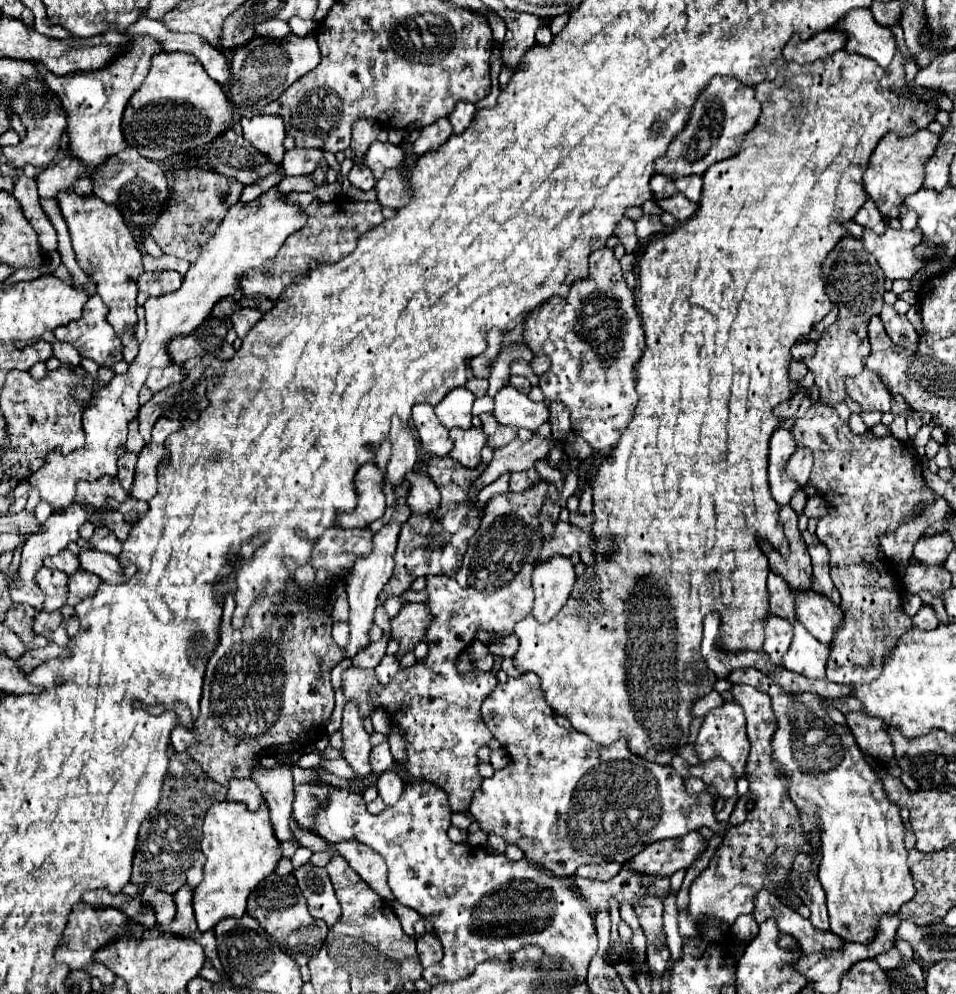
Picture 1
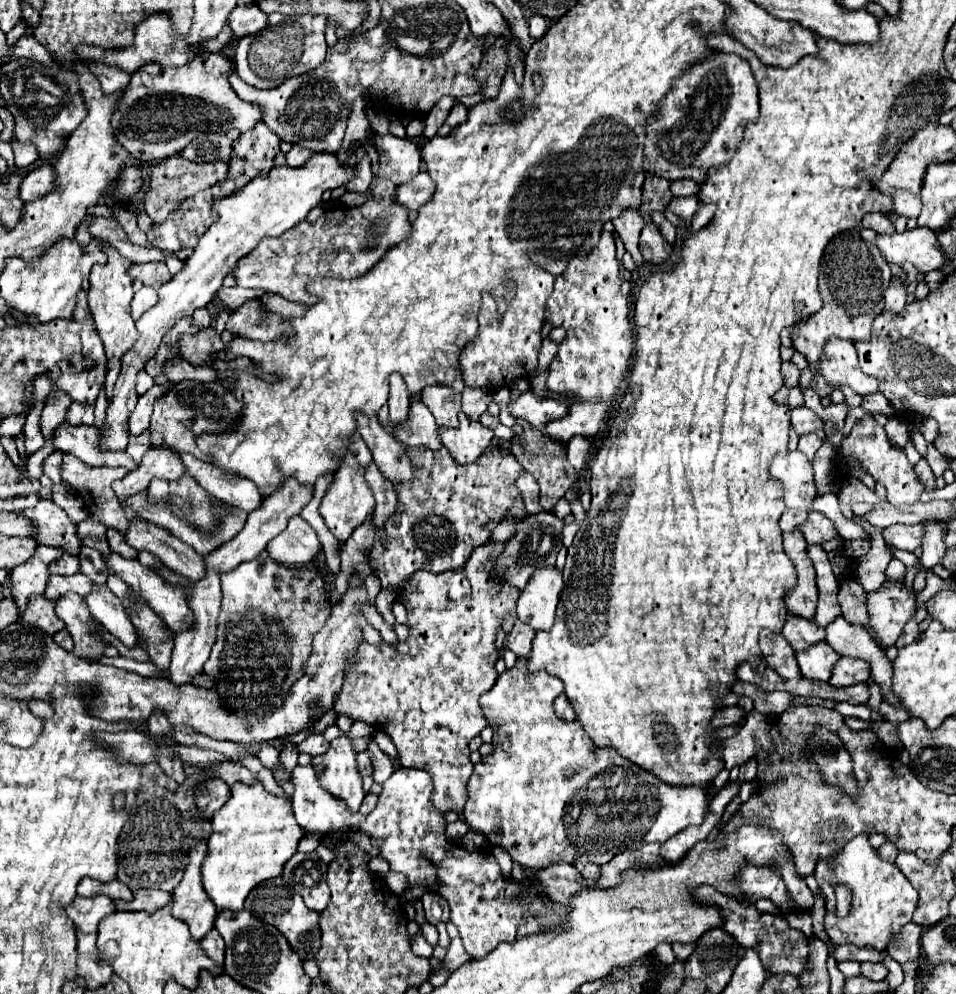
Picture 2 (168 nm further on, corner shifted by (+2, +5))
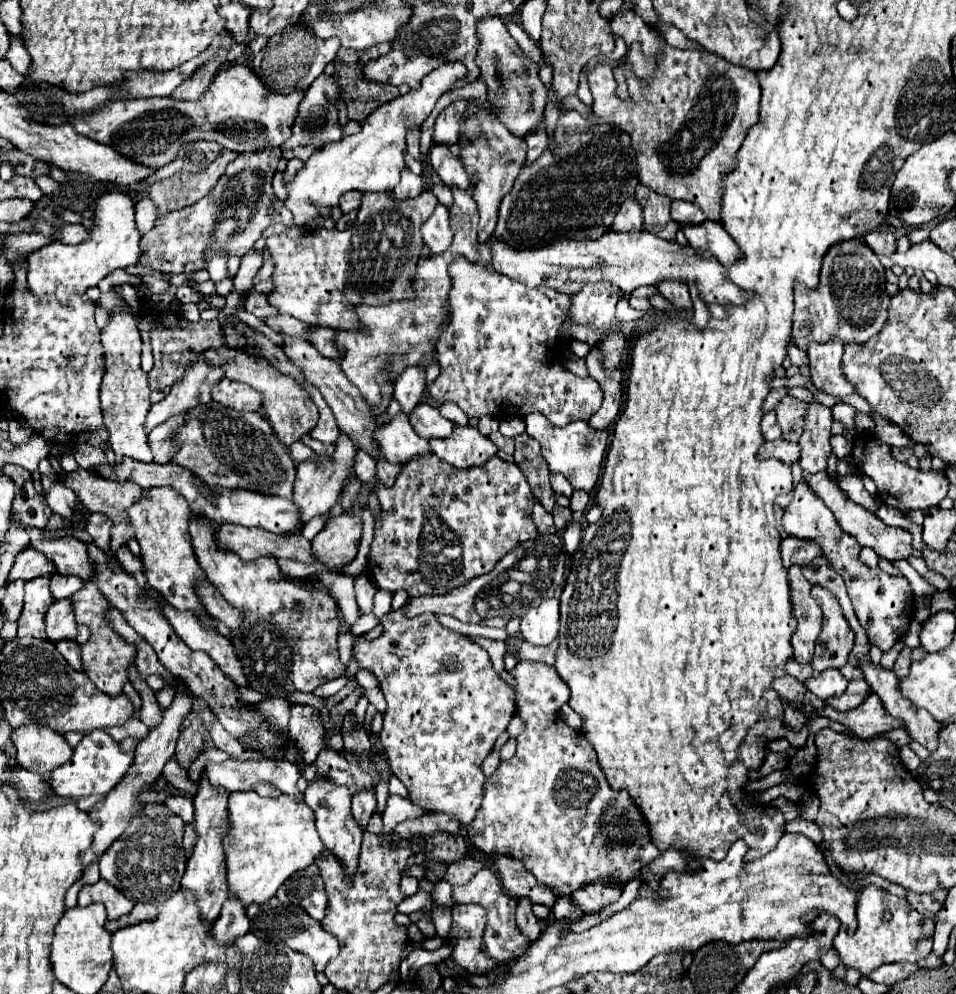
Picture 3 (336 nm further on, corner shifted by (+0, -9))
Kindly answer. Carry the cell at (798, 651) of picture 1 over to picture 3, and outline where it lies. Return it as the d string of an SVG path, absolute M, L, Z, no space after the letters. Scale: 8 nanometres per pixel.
M827 668L817 678L811 676L811 678L805 680L807 690L811 690L821 700L827 700L827 698L843 694L843 690L847 688L847 684L849 684L847 678L837 668Z

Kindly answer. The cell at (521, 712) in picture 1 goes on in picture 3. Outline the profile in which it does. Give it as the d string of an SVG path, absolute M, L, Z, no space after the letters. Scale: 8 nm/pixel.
M517 662L517 666L511 670L511 676L517 682L517 714L525 724L525 734L517 736L515 758L501 762L499 768L487 778L481 808L467 826L469 844L481 850L485 856L493 856L495 852L519 858L523 866L539 882L551 886L557 896L571 894L583 884L595 880L625 884L659 856L659 848L651 838L649 822L625 790L613 790L605 782L595 750L591 750L591 744L585 740L585 736L569 728L559 718L559 708L567 704L569 690L555 670L539 662Z

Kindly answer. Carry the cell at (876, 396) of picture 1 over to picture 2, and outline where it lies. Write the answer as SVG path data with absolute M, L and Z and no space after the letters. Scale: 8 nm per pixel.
M829 340L829 344L825 344L819 372L831 386L847 384L861 396L877 392L879 386L875 378L861 372L855 346L849 340Z

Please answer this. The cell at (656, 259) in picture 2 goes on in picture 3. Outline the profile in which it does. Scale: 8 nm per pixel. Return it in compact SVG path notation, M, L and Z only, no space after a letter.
M661 280L657 284L657 290L677 308L691 308L691 296L689 296L689 290L685 284L681 284L679 280Z

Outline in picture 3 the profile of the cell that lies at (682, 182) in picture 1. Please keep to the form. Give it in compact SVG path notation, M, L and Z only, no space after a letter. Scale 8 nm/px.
M673 200L671 218L679 224L683 224L683 222L703 222L705 220L699 206L695 206L693 202L683 202L683 200Z

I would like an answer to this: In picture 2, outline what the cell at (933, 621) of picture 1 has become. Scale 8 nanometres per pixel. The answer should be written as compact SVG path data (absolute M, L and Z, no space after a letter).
M913 618L913 620L909 620L909 624L905 624L903 636L897 640L895 646L897 646L897 648L905 648L905 644L915 642L917 636L919 636L919 626L917 626L917 622L915 622L915 618Z

